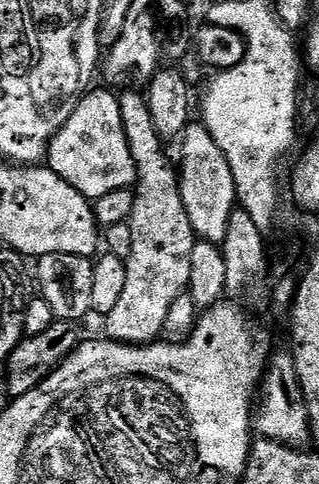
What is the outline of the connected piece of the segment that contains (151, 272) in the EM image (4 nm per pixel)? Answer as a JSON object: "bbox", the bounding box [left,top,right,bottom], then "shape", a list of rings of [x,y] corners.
{"bbox":[105,92,197,344],"shape":[[[127,92],[119,96],[119,105],[121,106],[121,122],[125,126],[125,136],[135,163],[136,181],[133,185],[135,201],[129,221],[132,228],[133,246],[131,255],[125,261],[127,273],[121,298],[117,306],[113,306],[113,310],[105,318],[105,324],[107,324],[105,336],[106,339],[118,340],[121,344],[150,344],[164,335],[163,328],[173,302],[188,291],[187,283],[191,269],[189,258],[193,254],[197,237],[189,222],[189,214],[185,214],[185,206],[181,202],[179,173],[173,160],[167,157],[167,152],[163,149],[165,141],[159,136],[157,126],[154,125],[148,101],[135,92]]]}

